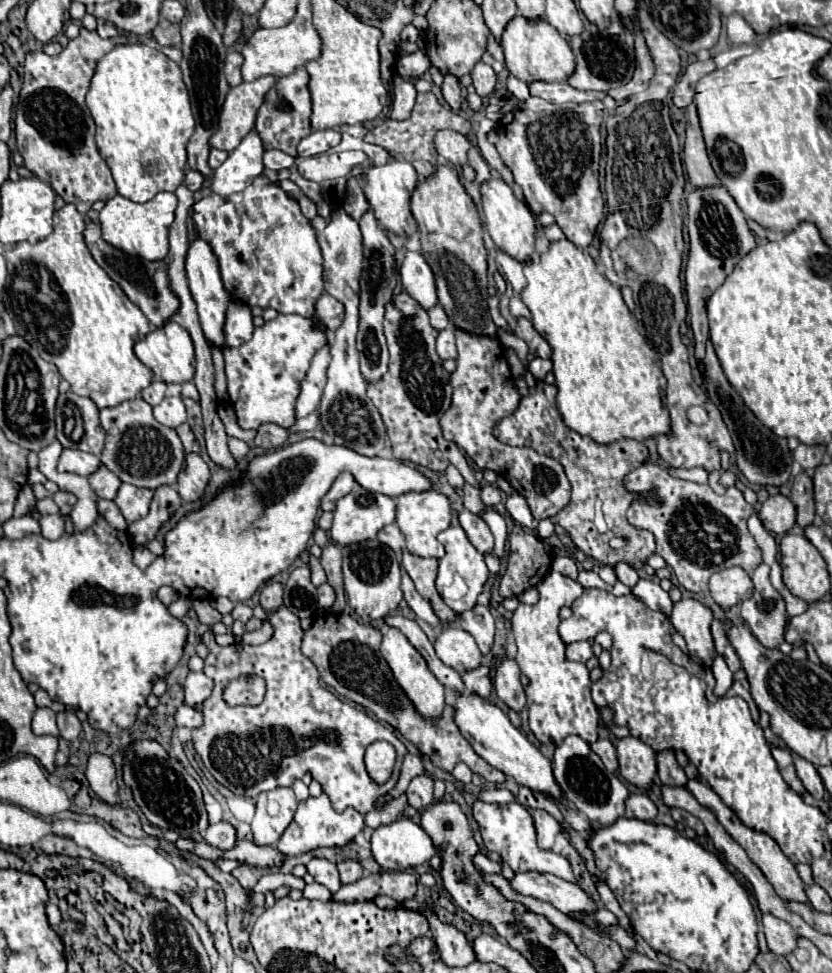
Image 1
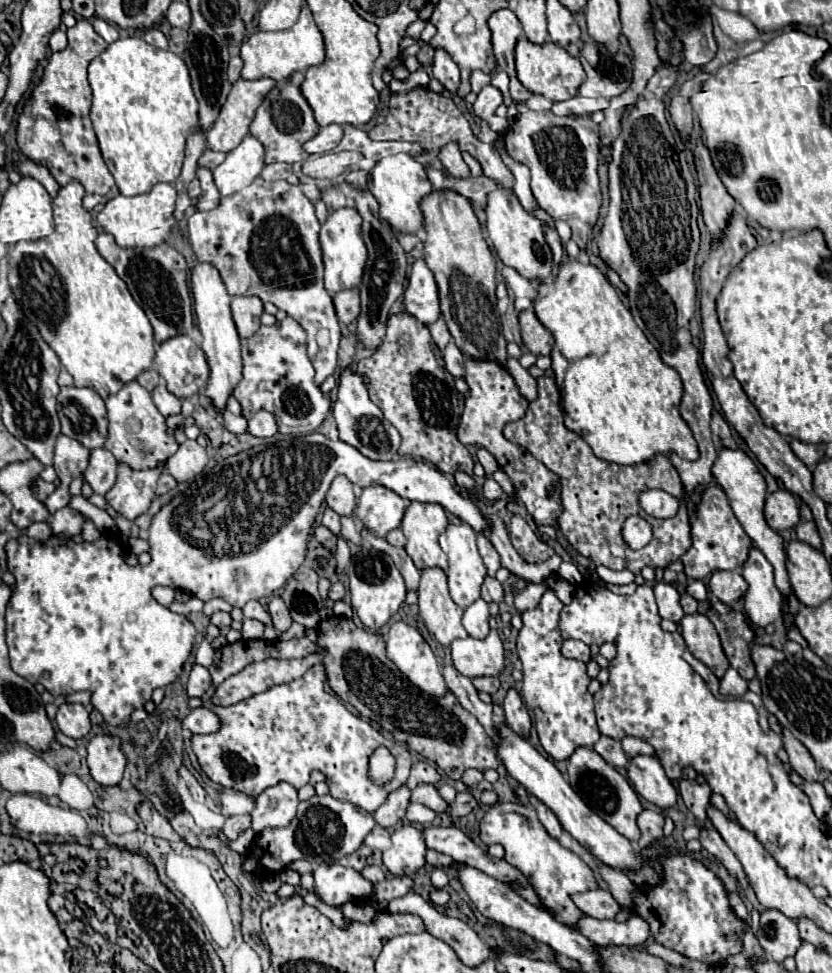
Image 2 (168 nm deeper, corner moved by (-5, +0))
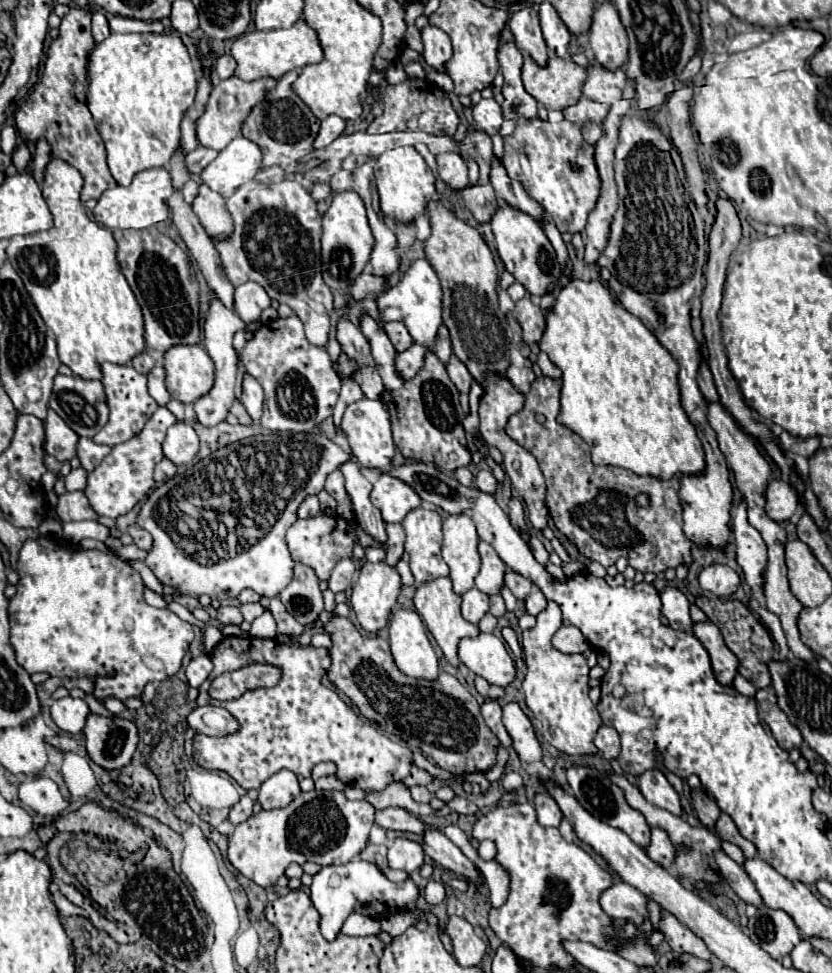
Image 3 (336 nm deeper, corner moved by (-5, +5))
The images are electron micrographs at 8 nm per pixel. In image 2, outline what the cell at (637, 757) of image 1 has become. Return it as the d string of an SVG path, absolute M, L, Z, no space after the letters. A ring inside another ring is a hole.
M657 756L629 758L627 778L635 792L659 808L669 808L677 802L677 790L667 778Z

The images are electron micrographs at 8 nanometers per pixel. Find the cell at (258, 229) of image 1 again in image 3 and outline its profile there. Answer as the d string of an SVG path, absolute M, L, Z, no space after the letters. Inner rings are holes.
M283 179L281 183L275 185L263 185L259 181L249 181L241 185L229 199L227 207L233 215L235 229L231 237L225 241L215 243L221 263L225 267L225 273L229 281L239 287L245 281L255 281L265 287L271 299L289 305L295 315L303 321L305 325L305 335L313 345L325 347L327 335L329 335L329 315L333 311L333 295L331 289L325 285L321 279L321 261L319 261L319 249L321 249L321 215L315 209L315 201L309 197L307 189L299 181Z

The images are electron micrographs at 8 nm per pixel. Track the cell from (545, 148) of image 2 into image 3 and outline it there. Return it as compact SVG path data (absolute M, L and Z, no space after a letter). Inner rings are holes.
M539 117L519 119L515 133L505 137L503 143L503 167L507 169L507 175L519 181L525 191L541 203L561 233L581 233L585 229L587 215L595 209L601 189L593 147L585 143L581 129L569 121L549 123Z

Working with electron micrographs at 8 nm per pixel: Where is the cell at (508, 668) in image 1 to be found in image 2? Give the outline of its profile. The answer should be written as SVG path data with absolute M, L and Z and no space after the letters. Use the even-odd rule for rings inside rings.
M509 688L505 702L503 702L503 710L505 710L505 722L523 738L529 738L529 730L531 730L531 718L529 712L519 696L519 692L515 688Z

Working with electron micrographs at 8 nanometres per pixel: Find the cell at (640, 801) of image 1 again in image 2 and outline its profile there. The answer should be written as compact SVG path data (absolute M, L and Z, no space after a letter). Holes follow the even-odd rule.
M643 810L637 818L637 824L639 824L639 830L643 834L643 838L639 840L641 848L649 846L655 838L663 836L663 816L655 810Z

